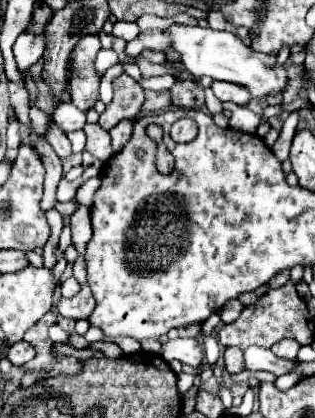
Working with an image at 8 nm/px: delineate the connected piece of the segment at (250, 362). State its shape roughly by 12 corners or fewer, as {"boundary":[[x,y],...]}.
{"boundary":[[250,346],[244,368],[274,376],[294,372],[298,360],[278,358],[272,350]]}

